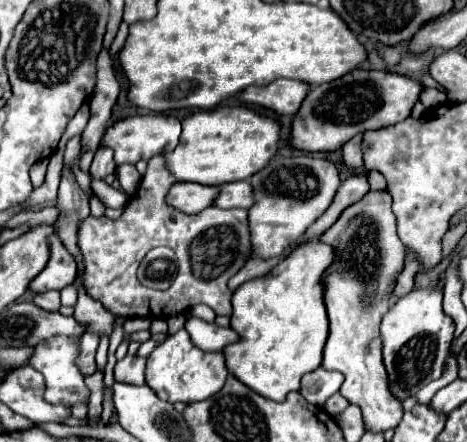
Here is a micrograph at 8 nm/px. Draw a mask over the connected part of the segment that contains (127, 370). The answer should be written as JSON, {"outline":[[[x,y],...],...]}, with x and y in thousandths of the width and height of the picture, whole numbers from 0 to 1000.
{"outline":[[[268,805],[263,814],[255,814],[242,833],[242,851],[246,864],[263,864],[263,869],[310,869],[310,810],[293,810],[293,805]]]}

